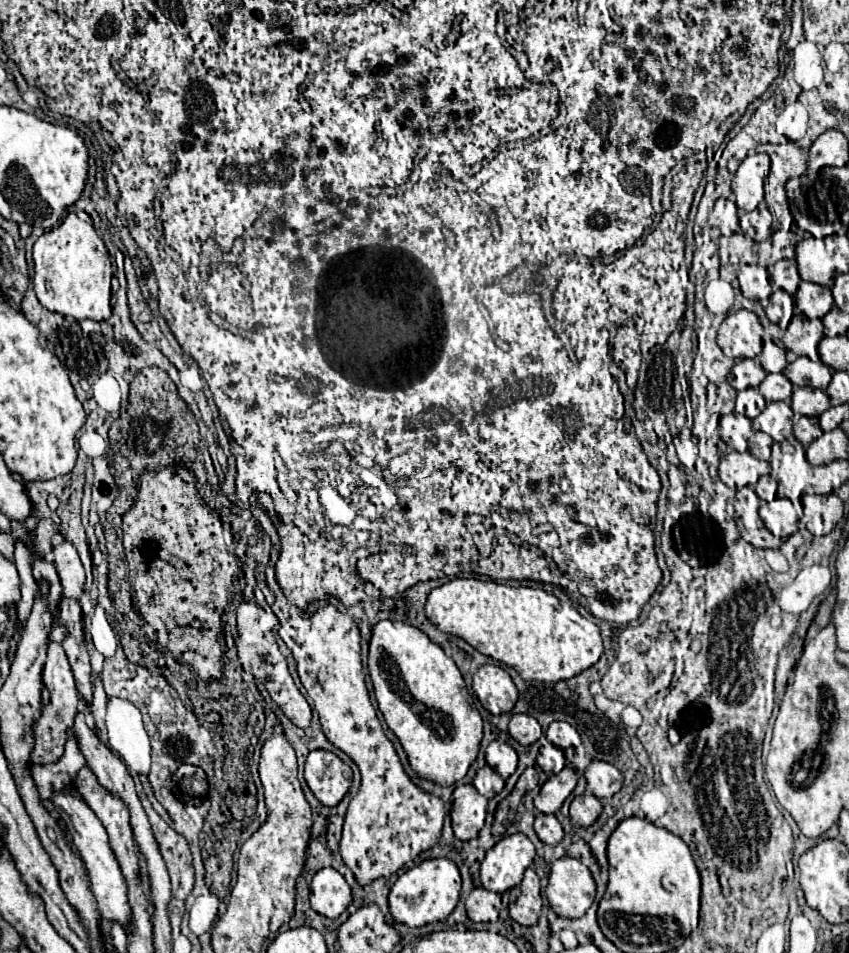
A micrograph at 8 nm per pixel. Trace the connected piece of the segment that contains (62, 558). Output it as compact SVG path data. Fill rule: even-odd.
M62 540L54 546L54 566L60 576L64 596L80 598L84 590L84 566L78 558L76 548L70 542Z

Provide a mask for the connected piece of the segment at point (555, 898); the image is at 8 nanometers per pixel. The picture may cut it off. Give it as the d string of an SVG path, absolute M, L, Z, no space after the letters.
M564 856L550 868L546 898L550 908L564 918L582 916L596 896L596 882L580 860Z

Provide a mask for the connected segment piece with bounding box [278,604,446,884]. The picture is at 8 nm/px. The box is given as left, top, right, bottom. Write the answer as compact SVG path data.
M322 604L314 614L284 620L278 634L294 654L298 676L314 700L326 738L348 754L362 774L360 790L350 800L344 818L340 856L358 884L372 884L376 878L392 876L404 864L412 862L414 854L418 856L438 842L446 816L444 802L410 780L392 742L382 730L364 684L360 630L352 616L332 604Z

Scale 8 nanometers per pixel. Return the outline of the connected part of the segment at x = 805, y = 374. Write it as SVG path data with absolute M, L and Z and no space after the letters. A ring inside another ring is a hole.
M806 356L796 358L784 368L784 376L796 386L810 386L826 390L832 380L832 370L822 362L812 362Z

